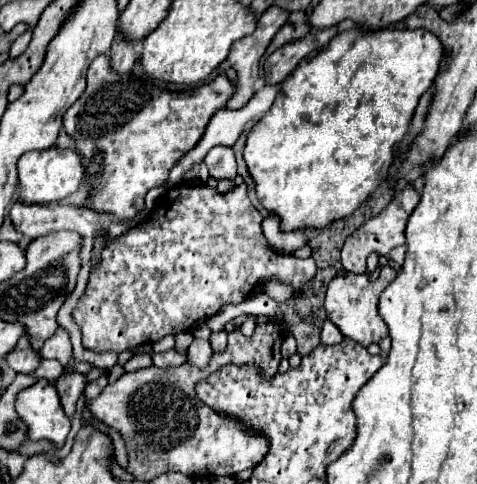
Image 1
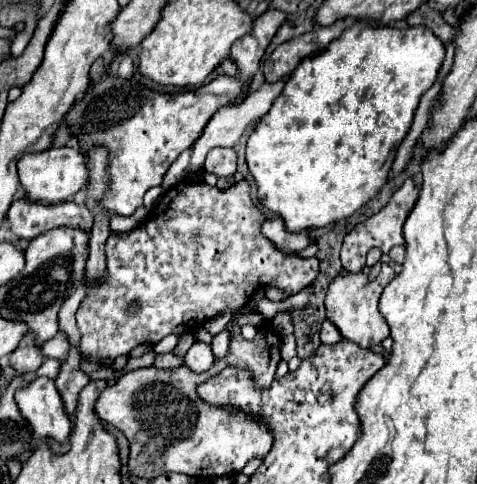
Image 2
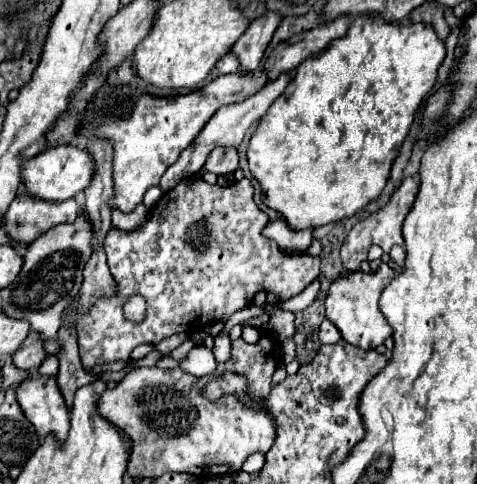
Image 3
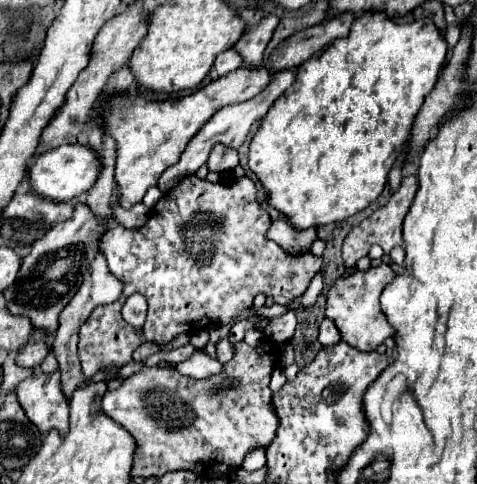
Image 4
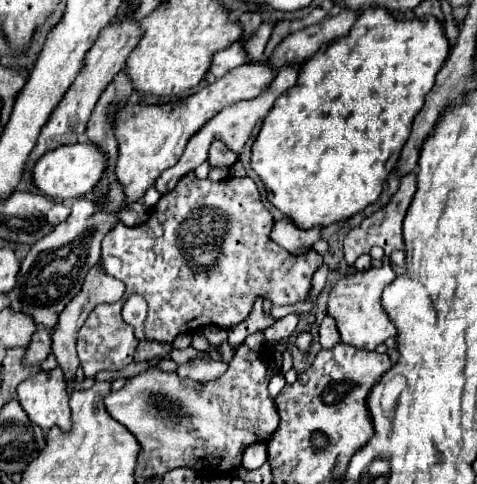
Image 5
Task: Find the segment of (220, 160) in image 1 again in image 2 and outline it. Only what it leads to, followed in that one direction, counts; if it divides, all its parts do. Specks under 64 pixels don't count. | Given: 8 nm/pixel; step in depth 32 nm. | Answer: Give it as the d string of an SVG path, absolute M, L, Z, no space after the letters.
M212 148L204 162L206 172L216 176L234 176L236 174L236 152L232 148Z

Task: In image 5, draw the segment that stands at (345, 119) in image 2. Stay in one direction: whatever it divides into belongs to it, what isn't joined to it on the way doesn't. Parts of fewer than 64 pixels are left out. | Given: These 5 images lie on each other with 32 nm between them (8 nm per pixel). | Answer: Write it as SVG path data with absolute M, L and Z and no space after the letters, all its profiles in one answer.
M366 8L356 24L352 26L348 38L336 40L332 42L326 50L316 52L316 56L312 56L308 62L304 62L300 66L298 72L298 84L294 84L288 92L284 92L276 104L272 106L272 110L268 112L268 116L262 122L262 128L252 144L252 156L250 156L250 166L252 170L260 176L266 192L268 192L268 200L272 206L276 206L284 216L288 216L298 228L314 228L314 226L328 226L340 220L346 220L350 216L354 216L356 212L362 212L366 206L370 206L372 202L376 202L376 198L382 192L384 180L388 176L386 172L386 160L390 158L392 152L402 150L402 146L406 144L408 136L410 136L410 126L414 116L420 112L422 104L424 104L424 96L432 90L434 80L438 70L444 66L446 56L450 52L450 44L446 40L444 28L436 18L426 18L426 20L408 20L408 22L398 22L392 18L392 14L386 8Z

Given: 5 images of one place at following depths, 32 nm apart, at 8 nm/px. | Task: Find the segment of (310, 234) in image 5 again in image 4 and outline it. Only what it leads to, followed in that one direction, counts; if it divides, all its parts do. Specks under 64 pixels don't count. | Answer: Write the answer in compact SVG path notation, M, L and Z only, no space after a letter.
M278 218L270 224L268 228L268 238L274 240L280 248L284 248L286 252L292 254L304 254L308 252L310 244L316 240L316 230L308 228L308 230L296 230L288 224L286 218Z

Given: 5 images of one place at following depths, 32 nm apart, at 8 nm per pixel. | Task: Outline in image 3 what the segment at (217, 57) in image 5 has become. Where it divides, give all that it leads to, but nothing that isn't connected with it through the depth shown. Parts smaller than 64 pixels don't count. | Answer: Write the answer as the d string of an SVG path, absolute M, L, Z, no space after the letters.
M230 52L226 56L222 56L222 60L216 64L216 70L220 74L232 74L232 72L238 72L240 70L240 64L238 64L238 58Z

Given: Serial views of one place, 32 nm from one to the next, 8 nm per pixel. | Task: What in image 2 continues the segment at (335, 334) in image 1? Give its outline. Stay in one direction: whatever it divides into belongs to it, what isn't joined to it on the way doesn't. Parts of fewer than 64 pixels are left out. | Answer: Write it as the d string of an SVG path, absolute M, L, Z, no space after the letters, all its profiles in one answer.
M324 320L320 340L322 340L322 344L336 344L336 342L342 340L342 334L338 332L338 328L330 320Z

